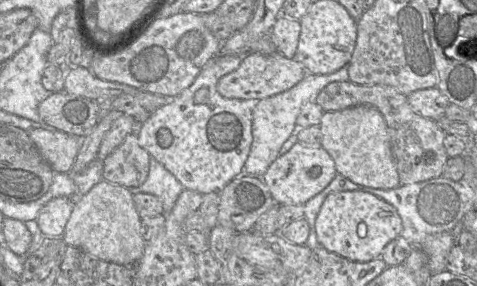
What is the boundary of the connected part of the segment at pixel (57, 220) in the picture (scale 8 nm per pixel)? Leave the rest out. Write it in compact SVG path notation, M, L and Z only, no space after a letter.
M56 197L40 210L36 222L45 237L63 237L66 224L73 209L73 199Z

